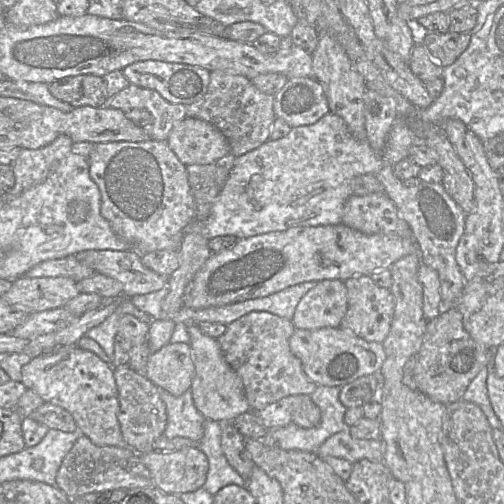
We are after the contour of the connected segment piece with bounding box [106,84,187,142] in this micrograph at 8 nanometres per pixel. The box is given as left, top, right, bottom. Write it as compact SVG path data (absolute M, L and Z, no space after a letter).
M129 84L107 104L121 110L149 137L148 140L166 142L174 124L187 117L185 104L166 101L157 91Z

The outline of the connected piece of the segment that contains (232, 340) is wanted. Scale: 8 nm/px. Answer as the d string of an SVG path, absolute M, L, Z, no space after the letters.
M252 311L247 313L246 315L238 318L237 320L231 322L227 325L225 332L217 338L217 341L221 347L221 350L223 352L223 355L227 361L227 363L232 367L232 369L241 377L245 395L247 398L247 401L250 405L250 410L252 411L259 411L265 408L267 405L276 402L284 397L291 396L291 395L311 395L316 387L317 384L315 384L313 381L311 381L305 374L303 370L303 366L301 361L292 353L290 346L289 346L289 339L293 335L295 331L295 326L293 325L292 321L287 320L285 318L279 317L277 315L274 315L270 312L266 311Z

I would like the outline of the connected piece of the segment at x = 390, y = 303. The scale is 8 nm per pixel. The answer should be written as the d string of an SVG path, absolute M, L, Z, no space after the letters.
M359 275L344 281L347 289L348 307L341 328L370 342L382 343L387 337L394 315L394 296L390 289L379 287L371 275Z

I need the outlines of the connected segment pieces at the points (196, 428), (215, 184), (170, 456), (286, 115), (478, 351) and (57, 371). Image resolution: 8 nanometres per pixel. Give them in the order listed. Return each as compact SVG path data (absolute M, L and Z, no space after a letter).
M162 388L159 389L167 411L164 436L185 437L199 442L204 434L206 418L196 408L191 390L187 390L180 396L174 396Z
M229 153L210 164L185 165L196 203L195 221L201 223L210 215L212 205L234 166L235 158Z
M197 445L176 451L154 450L140 458L151 473L153 486L167 494L201 488L209 469L207 456Z
M313 77L288 79L274 96L273 109L292 128L315 124L330 112L324 88Z
M455 306L445 307L437 317L428 321L418 353L405 365L403 383L434 401L449 405L461 400L473 378L484 366L491 364L493 350L486 348L483 344L478 344L470 336L464 327L463 316Z
M78 345L61 349L50 356L33 358L21 369L22 383L27 389L36 392L44 402L66 409L74 418L78 432L87 436L96 445L128 447L123 439L118 421L118 390L113 366L99 358L95 353L80 348Z

